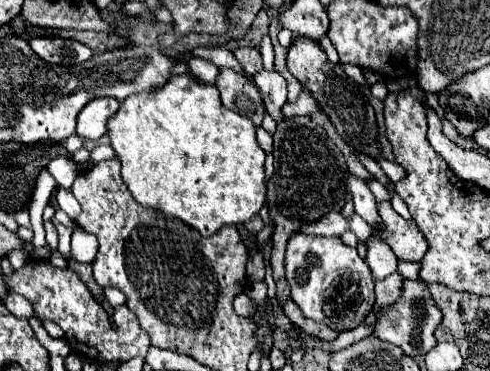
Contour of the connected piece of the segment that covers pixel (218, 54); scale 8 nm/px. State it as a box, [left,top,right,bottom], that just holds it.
[194,47,246,77]

